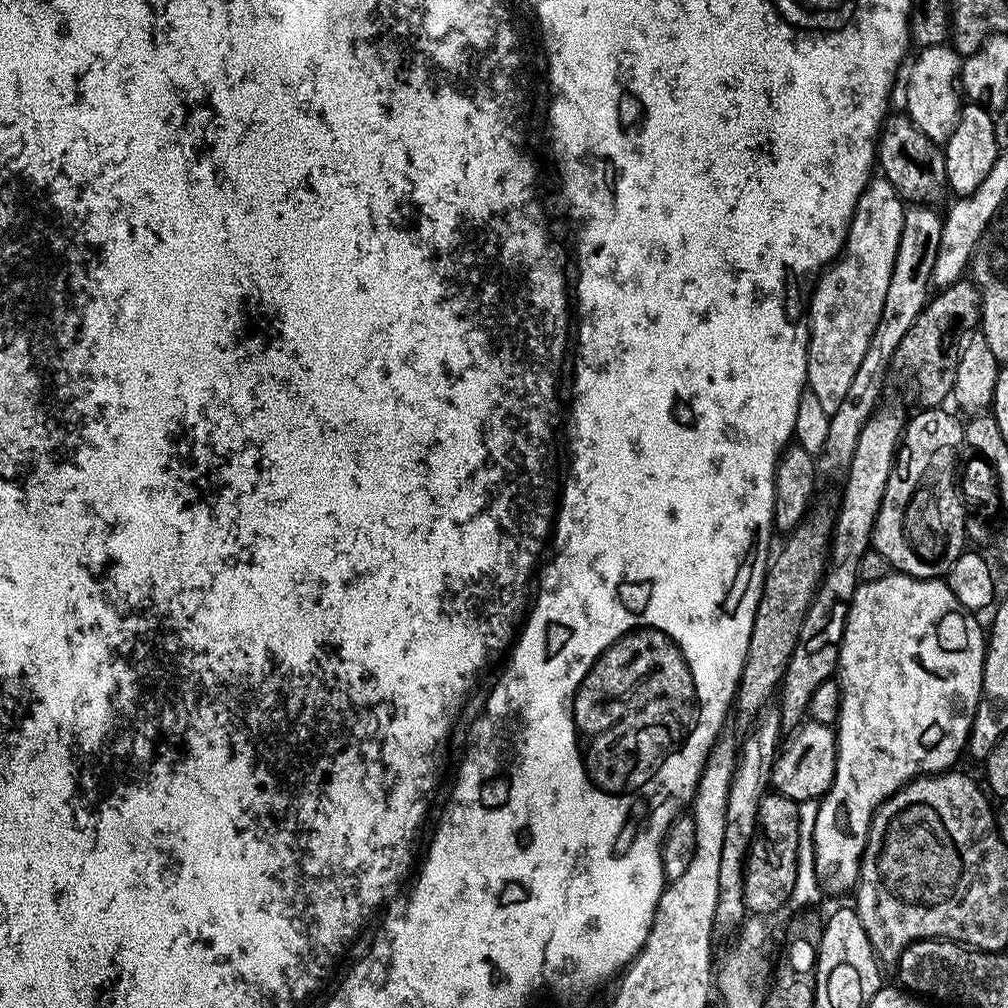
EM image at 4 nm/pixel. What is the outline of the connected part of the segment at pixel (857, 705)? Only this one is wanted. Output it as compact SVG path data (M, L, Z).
M908 574L912 576L880 576L877 580L872 580L869 584L861 583L857 587L856 593L852 595L852 602L848 605L848 621L844 627L844 637L840 643L840 662L838 665L838 683L840 686L840 718L836 721L834 727L836 729L836 745L838 746L838 756L836 758L836 777L830 786L830 790L819 801L816 809L816 821L810 833L812 842L812 853L814 854L814 866L816 867L816 877L820 879L820 887L825 893L828 892L848 892L856 884L856 875L860 872L860 855L864 852L864 839L868 836L868 823L872 820L872 811L879 806L880 803L887 801L889 797L900 791L907 785L908 781L915 780L921 774L939 774L949 771L953 767L952 764L959 758L960 752L965 751L968 745L968 735L972 729L972 719L976 716L976 708L982 702L984 695L984 653L986 651L986 632L980 629L980 624L973 613L961 608L958 598L954 598L954 594L949 590L947 583L943 579L940 580L919 580L916 574Z

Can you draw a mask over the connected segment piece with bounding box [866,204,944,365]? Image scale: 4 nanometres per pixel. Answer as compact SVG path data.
M912 204L905 207L904 221L902 222L902 238L898 242L898 254L894 262L894 270L890 274L890 286L886 289L886 306L882 306L882 314L878 326L872 335L870 346L866 350L866 358L876 360L876 364L892 363L892 356L898 350L898 346L902 342L902 338L906 338L906 334L910 330L910 326L914 326L914 322L920 317L920 311L924 309L924 305L930 299L930 285L932 284L932 271L934 270L934 262L938 258L938 246L940 245L940 231L944 225L941 213L936 213L935 207L928 204Z

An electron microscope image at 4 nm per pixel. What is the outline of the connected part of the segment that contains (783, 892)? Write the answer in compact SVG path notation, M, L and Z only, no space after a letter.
M765 794L760 799L758 809L758 828L764 833L757 835L751 841L748 858L746 861L746 871L744 874L744 903L753 913L761 917L768 918L771 912L776 912L781 907L787 905L788 895L794 886L794 874L796 873L796 862L798 860L797 850L800 848L799 813L797 801L787 800L785 796L779 794Z

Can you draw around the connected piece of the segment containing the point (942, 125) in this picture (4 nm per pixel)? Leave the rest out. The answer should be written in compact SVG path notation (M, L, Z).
M932 45L921 49L908 76L906 114L934 143L944 145L957 126L962 107L962 94L957 84L962 58L949 45Z

